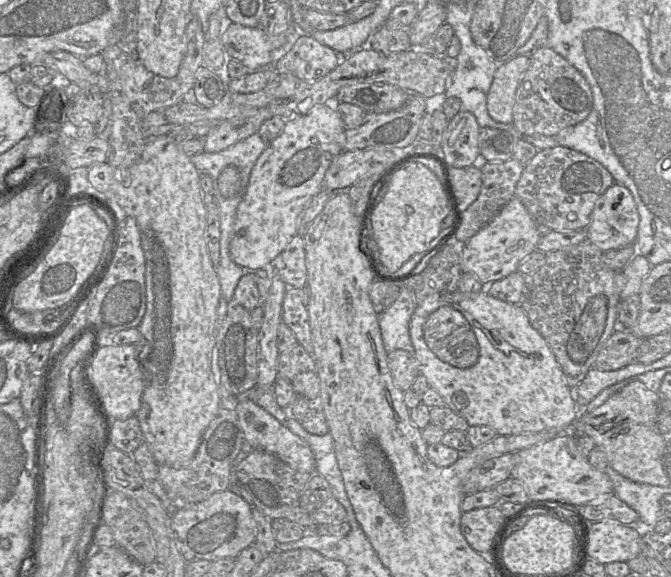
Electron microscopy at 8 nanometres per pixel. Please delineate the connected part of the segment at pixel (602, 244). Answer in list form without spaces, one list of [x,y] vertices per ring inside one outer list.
[[[614,183],[596,201],[586,228],[587,241],[602,252],[635,244],[640,216],[633,195],[624,185]]]

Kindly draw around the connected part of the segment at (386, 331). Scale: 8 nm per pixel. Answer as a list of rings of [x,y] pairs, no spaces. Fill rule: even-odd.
[[[402,285],[398,298],[390,307],[379,313],[382,342],[387,353],[405,350],[414,355],[409,326],[415,308],[414,292]]]

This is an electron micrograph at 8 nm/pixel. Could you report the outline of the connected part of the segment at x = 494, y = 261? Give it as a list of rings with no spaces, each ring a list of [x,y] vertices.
[[[513,197],[502,210],[474,237],[465,243],[462,257],[462,273],[471,272],[488,286],[518,271],[520,264],[535,250],[542,229],[530,216],[522,202]]]

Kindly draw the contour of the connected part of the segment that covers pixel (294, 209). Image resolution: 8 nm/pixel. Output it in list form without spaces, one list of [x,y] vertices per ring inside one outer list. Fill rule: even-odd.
[[[334,105],[314,106],[307,114],[286,119],[283,132],[267,145],[251,170],[244,197],[237,207],[230,256],[245,271],[271,268],[290,240],[297,235],[297,219],[309,202],[323,190],[324,176],[333,160],[344,151],[345,126]]]

